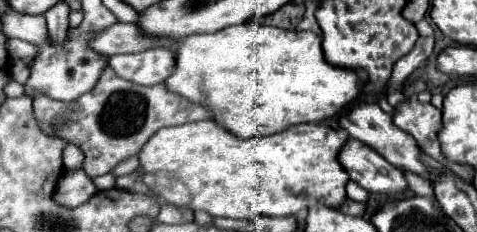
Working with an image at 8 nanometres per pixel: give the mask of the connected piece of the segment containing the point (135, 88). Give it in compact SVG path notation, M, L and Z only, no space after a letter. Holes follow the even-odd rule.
M110 65L102 71L94 89L84 93L72 103L52 101L44 93L38 93L34 97L34 113L38 121L48 123L54 129L56 137L76 143L84 151L86 155L84 171L88 177L110 173L122 159L136 155L146 145L146 141L162 127L182 125L182 123L202 121L202 119L212 117L208 107L200 103L192 103L184 99L182 95L168 91L164 83L154 85L154 87L144 87L144 85L118 77L114 69L110 69ZM58 115L70 115L70 125L62 129L54 127L52 121Z

